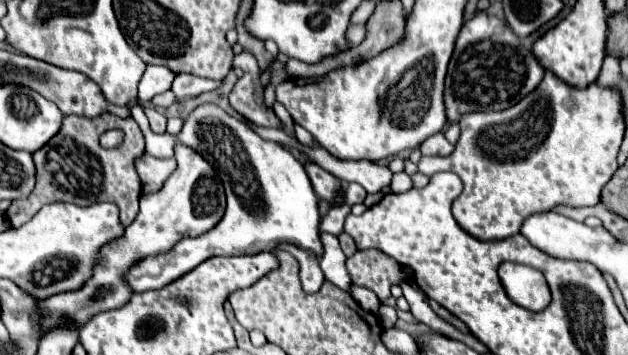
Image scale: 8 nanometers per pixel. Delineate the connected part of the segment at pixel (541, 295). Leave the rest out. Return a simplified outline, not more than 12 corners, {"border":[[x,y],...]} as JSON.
{"border":[[502,263],[498,275],[516,305],[536,313],[550,305],[538,269]]}

